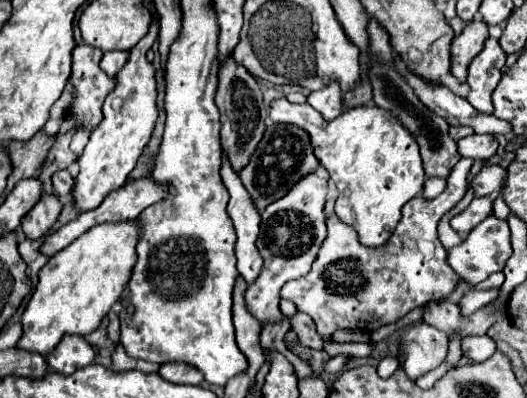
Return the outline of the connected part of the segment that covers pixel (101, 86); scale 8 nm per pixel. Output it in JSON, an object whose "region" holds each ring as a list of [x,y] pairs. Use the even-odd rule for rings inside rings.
{"region":[[[80,44],[74,48],[72,58],[74,64],[70,80],[76,88],[76,94],[68,106],[68,118],[78,116],[80,126],[84,130],[92,130],[102,120],[102,102],[112,92],[114,78],[108,78],[98,68],[102,50]]]}

